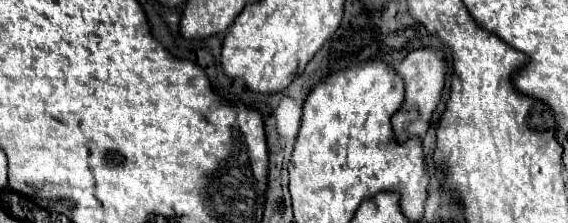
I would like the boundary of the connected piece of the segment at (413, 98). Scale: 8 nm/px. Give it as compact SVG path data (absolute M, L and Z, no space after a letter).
M420 47L410 51L404 61L398 67L398 73L402 75L406 83L406 101L402 109L392 117L394 133L398 139L406 139L406 135L418 135L424 137L430 125L430 117L434 109L440 103L442 91L444 91L444 81L446 81L446 55L442 49L432 49L432 47Z

